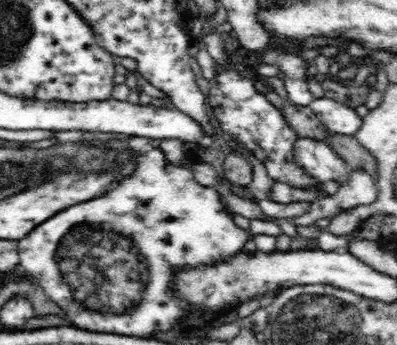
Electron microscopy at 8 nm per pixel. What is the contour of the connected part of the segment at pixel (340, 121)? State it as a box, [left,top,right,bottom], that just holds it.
[308,97,362,136]

